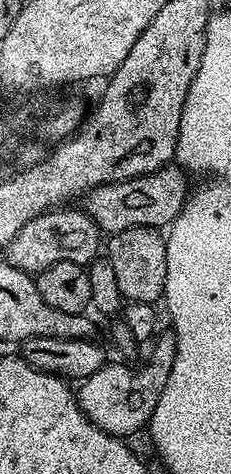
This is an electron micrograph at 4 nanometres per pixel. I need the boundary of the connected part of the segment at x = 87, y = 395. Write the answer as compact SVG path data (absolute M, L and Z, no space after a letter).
M166 331L162 337L162 350L155 361L147 363L143 369L134 370L126 363L113 365L107 363L100 371L85 378L76 389L80 411L100 431L111 433L114 437L129 438L129 433L137 429L145 430L150 424L150 416L156 411L156 403L168 383L168 375L172 375L172 363L176 363L176 339L173 332Z

